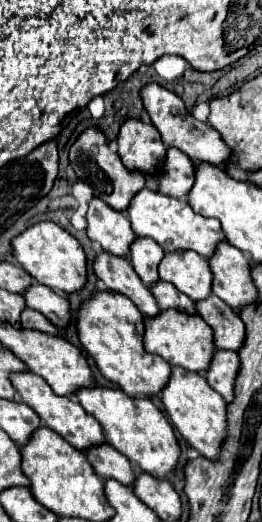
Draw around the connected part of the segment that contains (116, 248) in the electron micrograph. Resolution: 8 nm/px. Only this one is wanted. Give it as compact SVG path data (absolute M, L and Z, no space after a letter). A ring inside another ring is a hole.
M92 198L86 222L86 234L96 246L116 256L128 256L128 246L136 234L128 226L126 212L114 210L104 200L100 202L100 198Z

